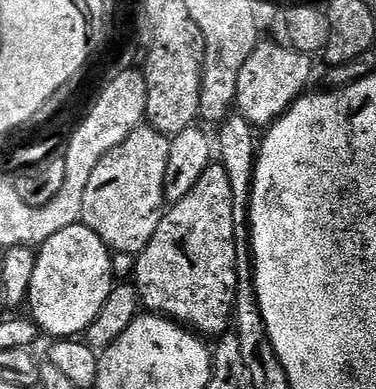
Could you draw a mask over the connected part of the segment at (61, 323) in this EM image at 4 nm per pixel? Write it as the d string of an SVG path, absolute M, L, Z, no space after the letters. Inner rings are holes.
M83 224L54 232L54 236L39 247L26 306L32 309L30 317L43 333L45 330L59 340L76 338L87 331L94 316L102 312L102 304L106 304L106 296L110 296L114 285L111 257L105 242Z

